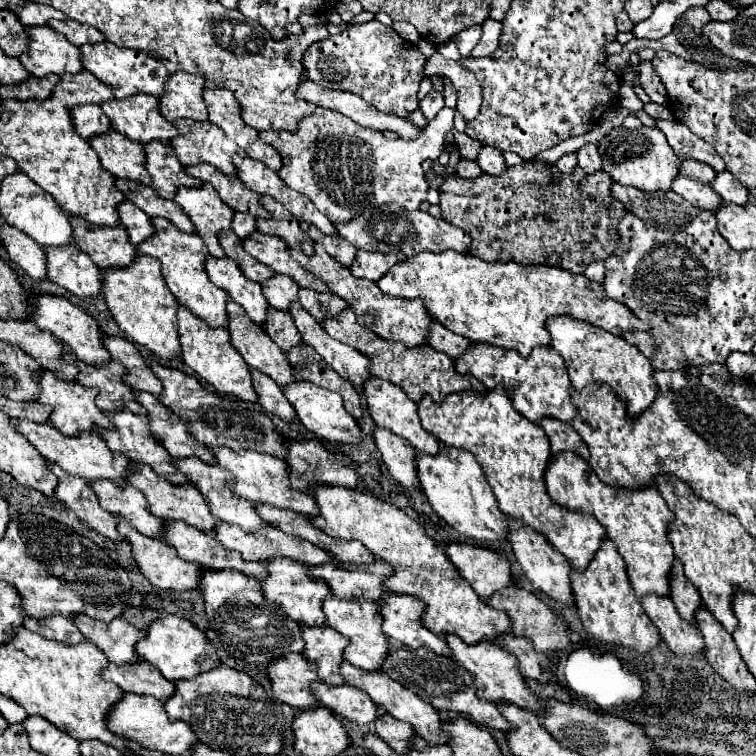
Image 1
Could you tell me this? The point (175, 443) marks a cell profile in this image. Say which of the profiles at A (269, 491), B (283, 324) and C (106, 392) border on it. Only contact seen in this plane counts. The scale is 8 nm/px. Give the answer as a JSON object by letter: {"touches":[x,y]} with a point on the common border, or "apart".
{"A":{"touches":[212,455]},"B":"apart","C":{"touches":[139,403]}}

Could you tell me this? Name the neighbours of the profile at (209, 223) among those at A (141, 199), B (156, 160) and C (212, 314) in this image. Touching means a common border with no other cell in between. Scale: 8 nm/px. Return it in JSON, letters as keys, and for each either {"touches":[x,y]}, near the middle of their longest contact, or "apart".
{"A":{"touches":[186,213]},"B":{"touches":[186,187]},"C":{"touches":[203,242]}}

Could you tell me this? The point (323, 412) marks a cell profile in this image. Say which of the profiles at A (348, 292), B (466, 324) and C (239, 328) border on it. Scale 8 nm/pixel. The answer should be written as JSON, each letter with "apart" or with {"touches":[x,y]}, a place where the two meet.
{"A":"apart","B":"apart","C":{"touches":[290,383]}}

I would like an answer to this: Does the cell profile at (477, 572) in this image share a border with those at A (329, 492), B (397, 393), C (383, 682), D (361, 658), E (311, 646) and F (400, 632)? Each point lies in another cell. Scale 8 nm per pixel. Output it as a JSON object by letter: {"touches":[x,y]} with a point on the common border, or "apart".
{"A":{"touches":[460,576]},"B":"apart","C":"apart","D":"apart","E":"apart","F":"apart"}

